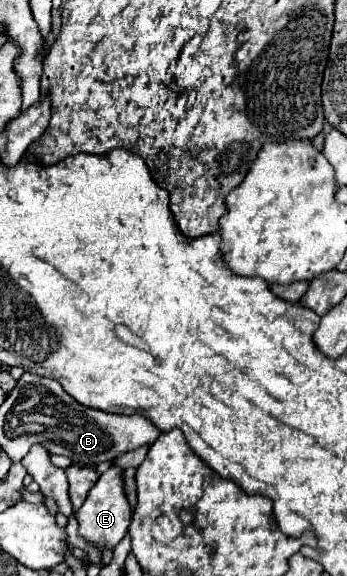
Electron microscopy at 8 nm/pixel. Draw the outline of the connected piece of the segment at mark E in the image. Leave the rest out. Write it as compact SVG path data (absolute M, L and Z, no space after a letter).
M110 466L100 476L100 480L92 486L92 490L88 492L86 502L76 512L76 518L78 518L78 524L80 524L80 536L86 538L98 550L102 550L102 546L114 548L128 532L128 524L130 524L130 518L132 518L132 508L128 504L126 492L124 492L122 472L124 470L120 466Z

